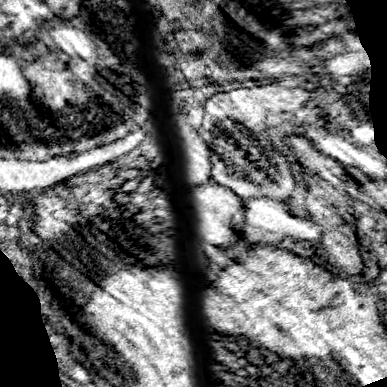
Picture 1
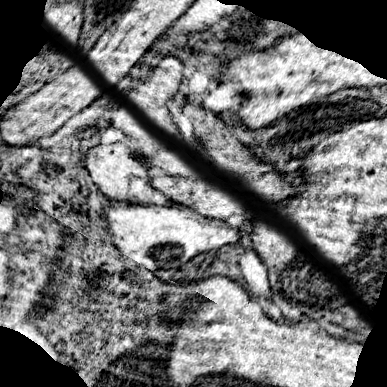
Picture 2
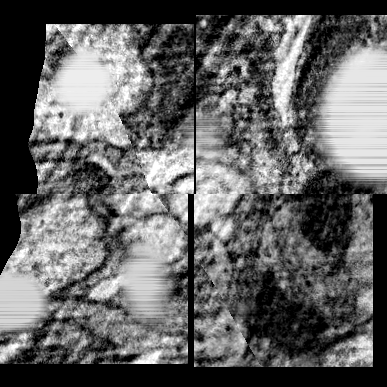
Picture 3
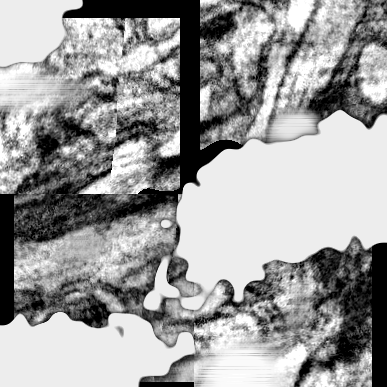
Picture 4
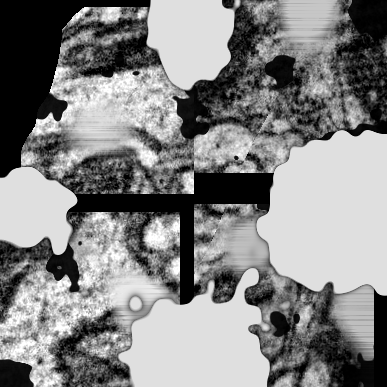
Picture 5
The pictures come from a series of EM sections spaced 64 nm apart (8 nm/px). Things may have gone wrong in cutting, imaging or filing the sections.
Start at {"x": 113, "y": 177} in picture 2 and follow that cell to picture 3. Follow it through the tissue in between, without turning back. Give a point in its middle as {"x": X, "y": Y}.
{"x": 225, "y": 193}

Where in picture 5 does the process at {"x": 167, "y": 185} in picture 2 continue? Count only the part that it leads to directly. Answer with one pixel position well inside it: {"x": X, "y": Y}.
{"x": 167, "y": 232}

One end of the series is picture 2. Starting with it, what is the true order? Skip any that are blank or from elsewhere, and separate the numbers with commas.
2, 4, 5, 1, 3

